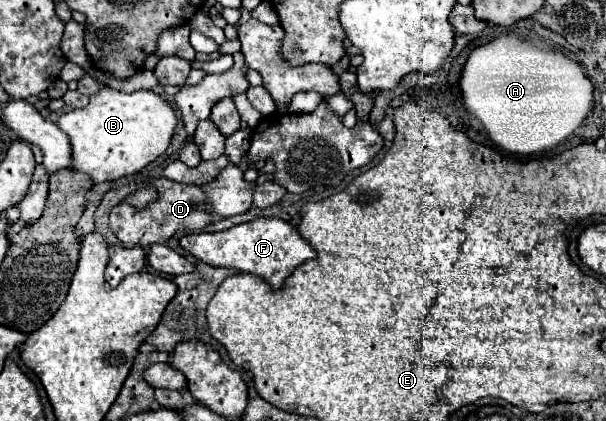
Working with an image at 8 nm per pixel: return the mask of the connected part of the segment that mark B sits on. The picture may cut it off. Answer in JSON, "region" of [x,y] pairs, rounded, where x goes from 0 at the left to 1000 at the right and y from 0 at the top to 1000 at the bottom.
{"region":[[[168,209],[139,257],[99,271],[96,304],[116,323],[119,404],[139,409],[155,437],[224,413],[257,380],[281,342],[290,304],[287,261],[251,214],[218,223],[188,209]]]}

